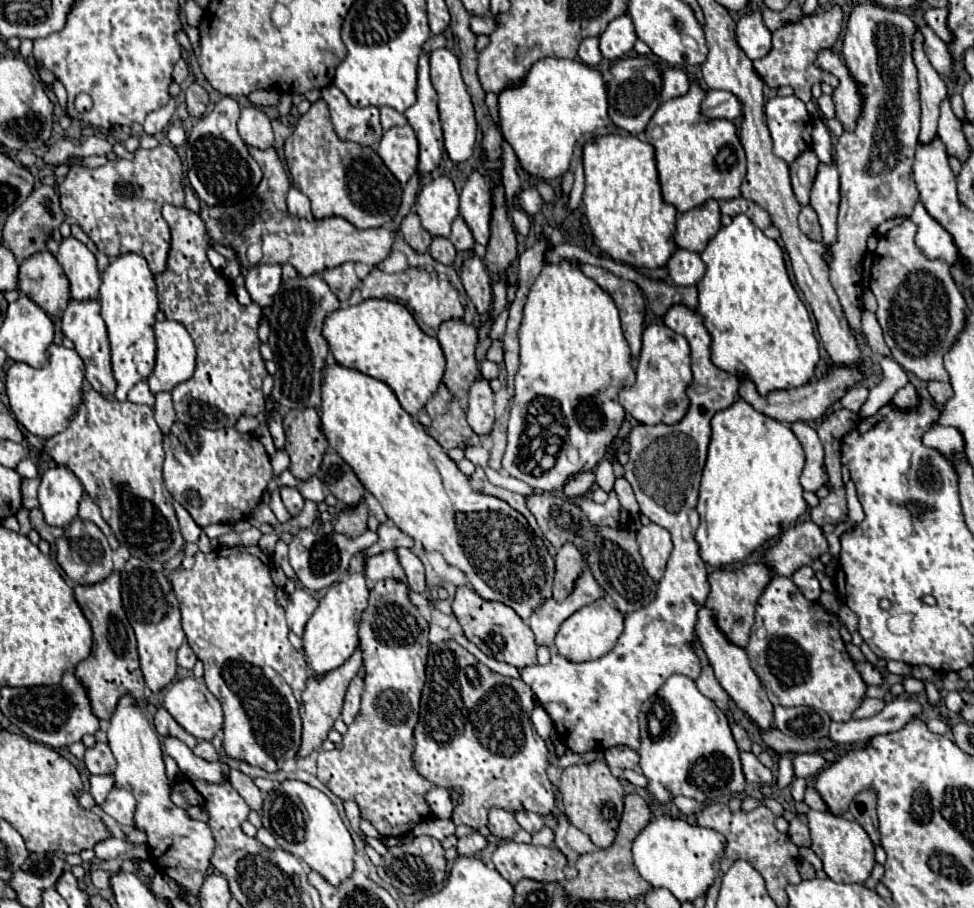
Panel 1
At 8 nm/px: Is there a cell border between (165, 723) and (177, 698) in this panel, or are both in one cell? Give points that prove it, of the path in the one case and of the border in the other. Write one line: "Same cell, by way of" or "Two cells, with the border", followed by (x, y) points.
Two cells, with the border (162, 705), (198, 741)

